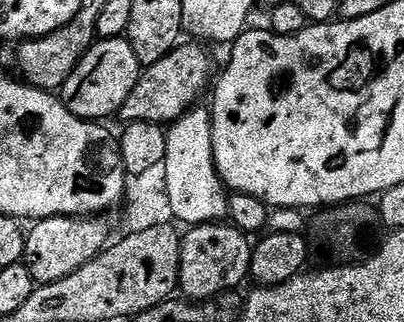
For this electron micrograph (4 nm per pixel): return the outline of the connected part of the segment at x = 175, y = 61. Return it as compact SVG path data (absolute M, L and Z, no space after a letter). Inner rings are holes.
M182 43L171 50L166 57L159 59L159 63L148 66L142 72L141 78L135 83L131 95L127 95L127 103L123 103L119 114L122 122L146 121L165 127L179 120L184 113L189 112L198 104L197 101L210 88L215 77L213 61L204 44ZM205 48L205 49L204 49ZM210 80L210 81L209 81ZM209 85L209 86L208 86Z

